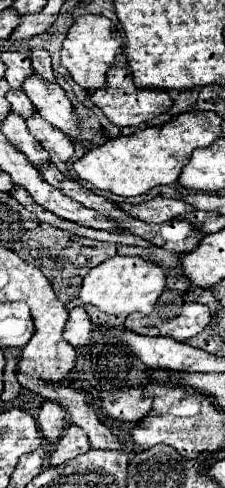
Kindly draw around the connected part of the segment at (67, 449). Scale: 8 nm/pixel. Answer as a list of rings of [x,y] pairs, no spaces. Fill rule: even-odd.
[[[70,425],[64,437],[56,443],[54,453],[50,455],[50,465],[62,465],[64,461],[70,461],[86,451],[90,451],[90,441],[86,431],[76,425]]]

